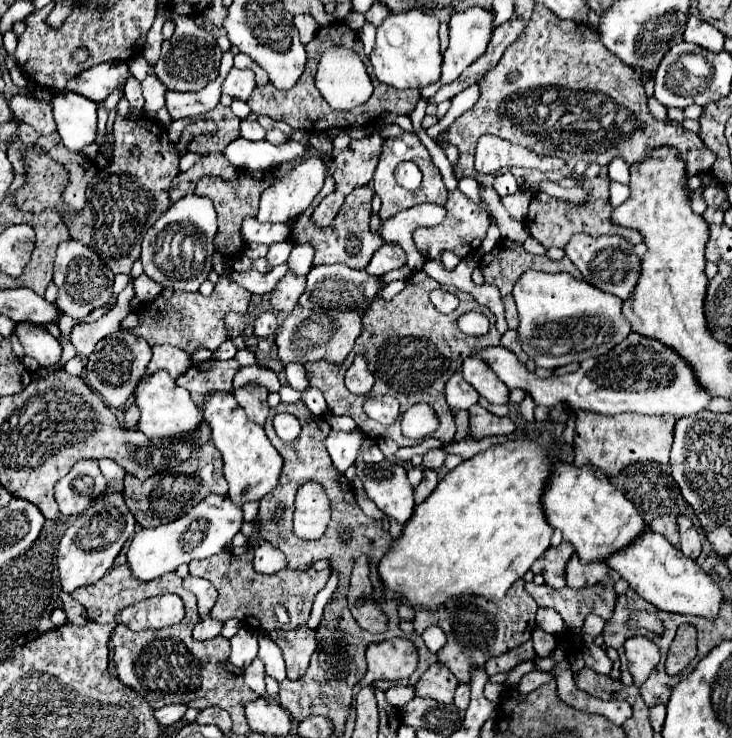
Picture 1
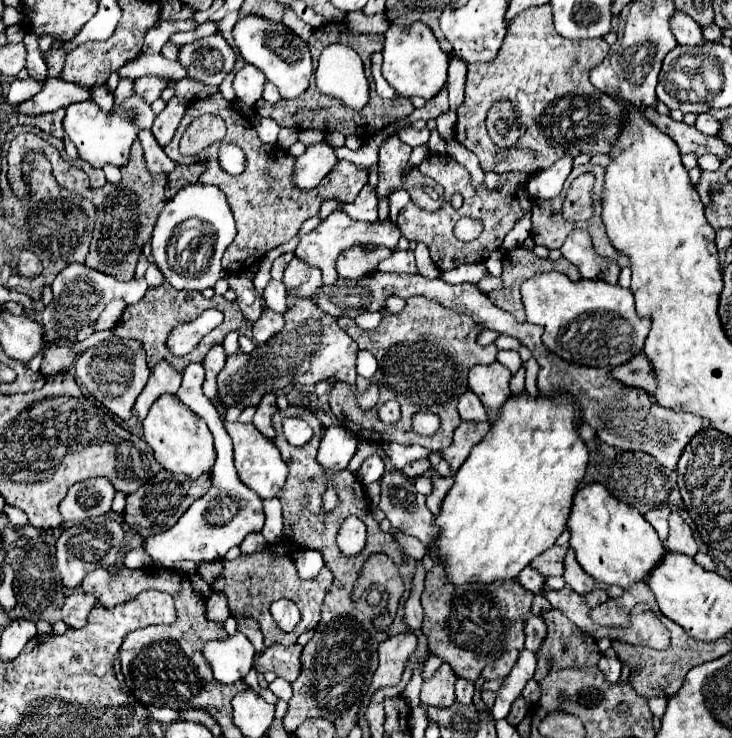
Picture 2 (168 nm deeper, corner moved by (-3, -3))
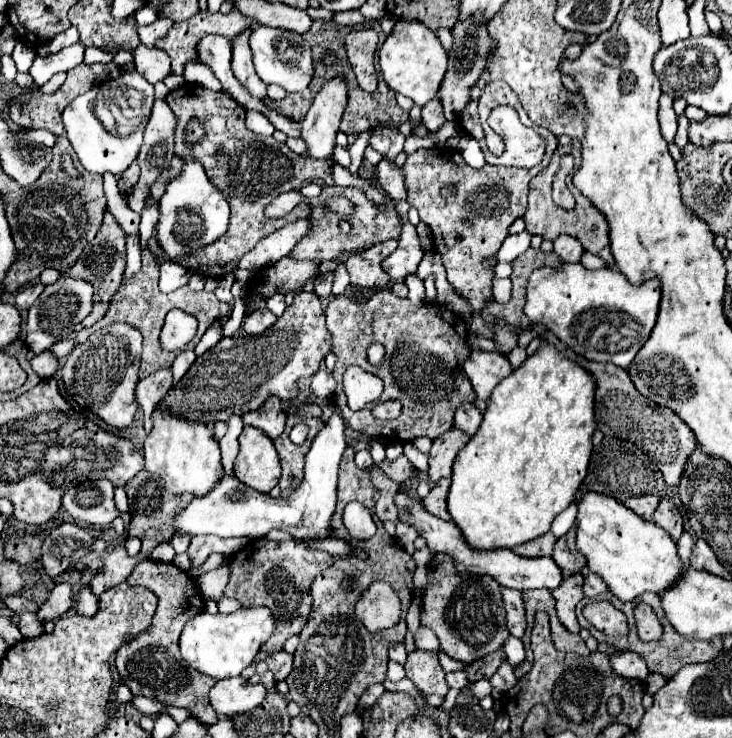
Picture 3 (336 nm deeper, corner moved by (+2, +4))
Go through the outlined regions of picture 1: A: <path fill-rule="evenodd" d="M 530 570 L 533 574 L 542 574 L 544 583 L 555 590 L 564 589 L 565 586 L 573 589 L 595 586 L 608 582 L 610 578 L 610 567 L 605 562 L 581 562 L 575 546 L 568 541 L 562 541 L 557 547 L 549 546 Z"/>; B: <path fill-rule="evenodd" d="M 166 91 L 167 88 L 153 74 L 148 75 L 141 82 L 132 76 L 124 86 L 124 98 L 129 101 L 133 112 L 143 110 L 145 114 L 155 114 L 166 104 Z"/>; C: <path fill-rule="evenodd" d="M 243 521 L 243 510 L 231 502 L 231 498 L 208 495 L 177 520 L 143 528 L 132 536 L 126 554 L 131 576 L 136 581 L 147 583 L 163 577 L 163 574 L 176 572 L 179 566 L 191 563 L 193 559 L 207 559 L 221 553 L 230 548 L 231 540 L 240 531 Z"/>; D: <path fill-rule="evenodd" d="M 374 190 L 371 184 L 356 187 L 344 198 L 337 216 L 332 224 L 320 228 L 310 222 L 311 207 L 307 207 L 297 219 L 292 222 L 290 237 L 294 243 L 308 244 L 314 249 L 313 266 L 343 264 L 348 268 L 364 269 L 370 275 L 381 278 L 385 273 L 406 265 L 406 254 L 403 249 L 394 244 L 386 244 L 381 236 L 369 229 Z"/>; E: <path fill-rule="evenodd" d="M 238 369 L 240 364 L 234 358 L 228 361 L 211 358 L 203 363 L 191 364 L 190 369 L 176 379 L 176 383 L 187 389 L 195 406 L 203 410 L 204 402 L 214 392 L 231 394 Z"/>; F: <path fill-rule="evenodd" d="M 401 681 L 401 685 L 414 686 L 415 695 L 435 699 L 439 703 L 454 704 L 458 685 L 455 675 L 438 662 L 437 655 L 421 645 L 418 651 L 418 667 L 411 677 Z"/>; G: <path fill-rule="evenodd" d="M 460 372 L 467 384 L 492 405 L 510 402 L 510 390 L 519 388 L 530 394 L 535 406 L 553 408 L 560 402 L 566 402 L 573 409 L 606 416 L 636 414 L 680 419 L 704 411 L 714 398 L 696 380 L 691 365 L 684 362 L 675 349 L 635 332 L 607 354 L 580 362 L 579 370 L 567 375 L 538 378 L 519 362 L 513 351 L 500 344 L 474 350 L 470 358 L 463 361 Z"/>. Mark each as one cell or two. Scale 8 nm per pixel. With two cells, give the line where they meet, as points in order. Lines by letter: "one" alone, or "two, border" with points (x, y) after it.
A: two, border (575, 554), (566, 562), (564, 568), (566, 585)
B: two, border (140, 82), (143, 96), (143, 109)
C: one
D: two, border (385, 243), (372, 255), (364, 268)
E: one
F: two, border (437, 662), (431, 664), (420, 675), (414, 686)
G: two, border (471, 355), (480, 358), (509, 390)

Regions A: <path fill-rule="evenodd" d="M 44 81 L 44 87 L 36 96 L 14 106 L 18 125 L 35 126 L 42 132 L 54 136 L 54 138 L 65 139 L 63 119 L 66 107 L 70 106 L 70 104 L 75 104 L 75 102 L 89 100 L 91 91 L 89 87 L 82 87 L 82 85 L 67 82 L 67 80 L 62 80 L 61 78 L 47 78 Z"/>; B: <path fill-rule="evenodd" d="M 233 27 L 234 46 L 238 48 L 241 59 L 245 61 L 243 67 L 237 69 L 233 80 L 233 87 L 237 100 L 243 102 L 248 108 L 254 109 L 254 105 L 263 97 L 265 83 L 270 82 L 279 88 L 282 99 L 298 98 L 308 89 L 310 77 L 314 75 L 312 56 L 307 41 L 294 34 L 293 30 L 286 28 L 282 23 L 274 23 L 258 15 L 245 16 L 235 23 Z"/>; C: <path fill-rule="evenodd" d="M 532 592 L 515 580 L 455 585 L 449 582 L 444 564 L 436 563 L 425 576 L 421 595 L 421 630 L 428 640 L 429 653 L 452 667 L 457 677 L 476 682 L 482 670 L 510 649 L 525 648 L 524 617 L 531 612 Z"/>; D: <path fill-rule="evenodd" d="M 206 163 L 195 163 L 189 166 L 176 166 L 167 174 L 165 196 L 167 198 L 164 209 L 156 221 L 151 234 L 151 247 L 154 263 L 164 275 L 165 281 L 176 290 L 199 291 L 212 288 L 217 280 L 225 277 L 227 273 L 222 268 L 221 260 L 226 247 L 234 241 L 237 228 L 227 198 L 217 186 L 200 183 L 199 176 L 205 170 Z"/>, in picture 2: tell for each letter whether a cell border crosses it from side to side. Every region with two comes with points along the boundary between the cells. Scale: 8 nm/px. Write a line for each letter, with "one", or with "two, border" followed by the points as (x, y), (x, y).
A: two, border (64, 109), (55, 109), (48, 113), (39, 113), (37, 115), (16, 115)
B: two, border (245, 63), (249, 62), (256, 66), (265, 75), (267, 81)
C: one
D: two, border (198, 181), (184, 184), (167, 199)

